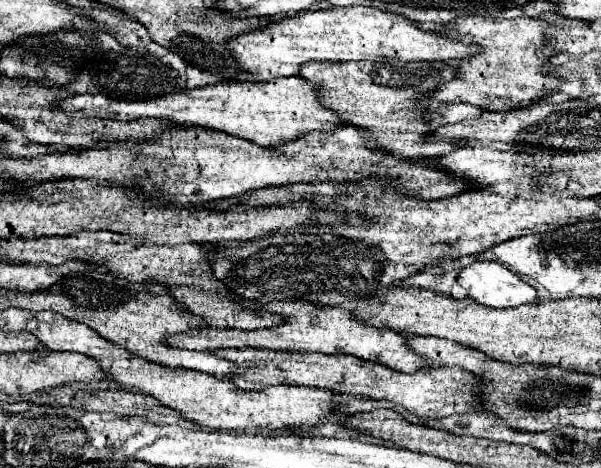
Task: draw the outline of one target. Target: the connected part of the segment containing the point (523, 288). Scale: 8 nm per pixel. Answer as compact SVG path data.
M471 262L459 272L457 284L469 298L489 308L511 308L537 302L535 288L499 262Z

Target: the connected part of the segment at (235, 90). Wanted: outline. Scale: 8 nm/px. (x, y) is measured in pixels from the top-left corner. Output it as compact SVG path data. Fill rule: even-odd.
M289 76L277 78L275 82L219 82L215 86L203 86L195 90L183 90L165 94L161 98L147 100L111 100L105 94L75 94L59 102L63 112L83 112L85 116L111 118L111 120L133 120L141 116L165 120L177 126L201 126L219 130L225 134L239 134L239 138L251 140L259 146L277 146L299 138L303 132L323 130L331 132L339 128L339 120L333 112L323 108L317 100L315 88L303 78Z

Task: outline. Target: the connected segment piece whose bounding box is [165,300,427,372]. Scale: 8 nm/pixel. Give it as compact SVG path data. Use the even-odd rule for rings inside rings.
M271 302L261 306L267 312L273 312L283 318L281 324L263 328L263 330L213 330L213 328L197 328L181 334L173 334L165 338L167 346L183 348L183 350L217 350L217 348L269 348L269 350L295 350L295 352L321 352L321 354L351 354L369 362L385 364L399 372L417 372L425 368L425 360L417 358L407 346L407 338L395 330L387 328L371 328L355 320L347 310L315 306L311 302Z

